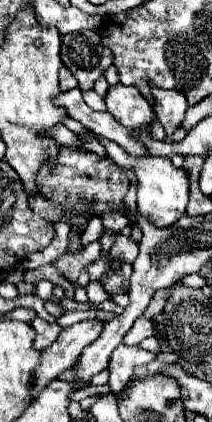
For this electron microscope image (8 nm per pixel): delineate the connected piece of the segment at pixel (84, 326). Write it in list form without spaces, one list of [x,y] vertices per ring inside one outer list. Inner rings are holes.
[[[84,320],[62,328],[58,340],[40,354],[40,364],[36,368],[32,396],[36,398],[50,380],[58,378],[64,370],[76,364],[76,358],[82,354],[84,346],[90,346],[102,332],[102,320]]]

